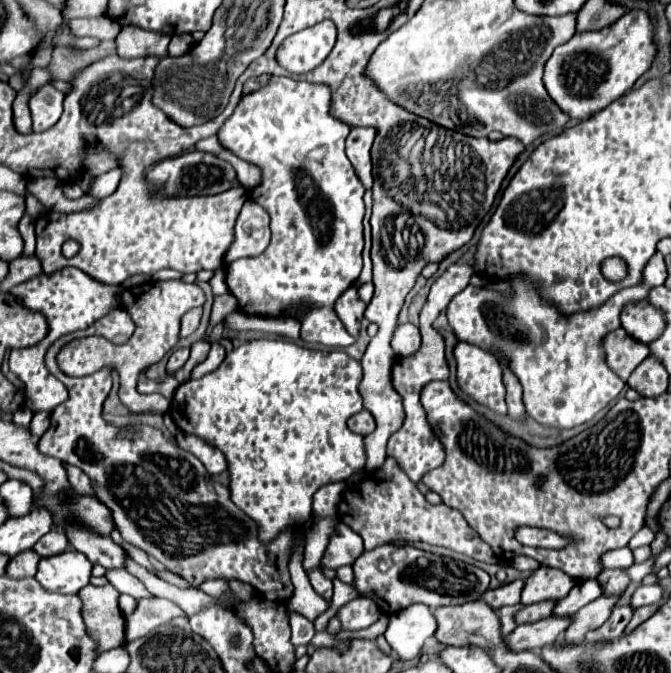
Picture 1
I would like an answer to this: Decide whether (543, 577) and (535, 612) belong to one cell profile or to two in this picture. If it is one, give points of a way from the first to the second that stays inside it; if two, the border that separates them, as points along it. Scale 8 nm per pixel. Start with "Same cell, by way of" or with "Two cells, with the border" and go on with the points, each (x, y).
Two cells, with the border (523, 607), (527, 605), (534, 605), (535, 603), (540, 603), (541, 601), (548, 600), (555, 600), (558, 602)

